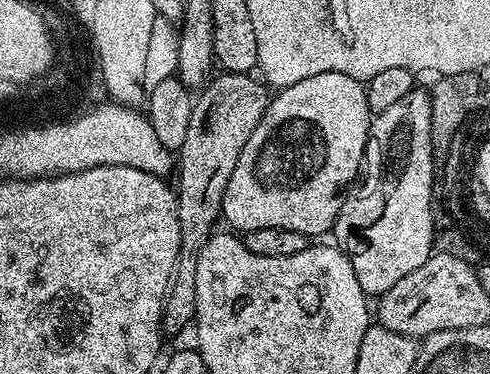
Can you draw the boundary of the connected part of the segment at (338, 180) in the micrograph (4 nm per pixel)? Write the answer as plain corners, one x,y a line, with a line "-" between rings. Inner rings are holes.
320,72
320,76
308,76
308,80
299,80
291,86
281,87
271,97
270,107
264,112
260,124
256,124
256,132
252,132
252,136
248,136
248,144
244,144
244,152
240,152
240,160
236,160
236,168
232,171
232,180
228,180
228,188
224,192
222,201
222,218
230,225
227,227
238,232
256,228
292,228
292,232
300,232
307,236
329,235
334,229
334,222
338,219
338,210
342,207
340,195
359,177
360,171
363,169
369,132
368,122
371,118
365,85
352,76
344,76
344,72

